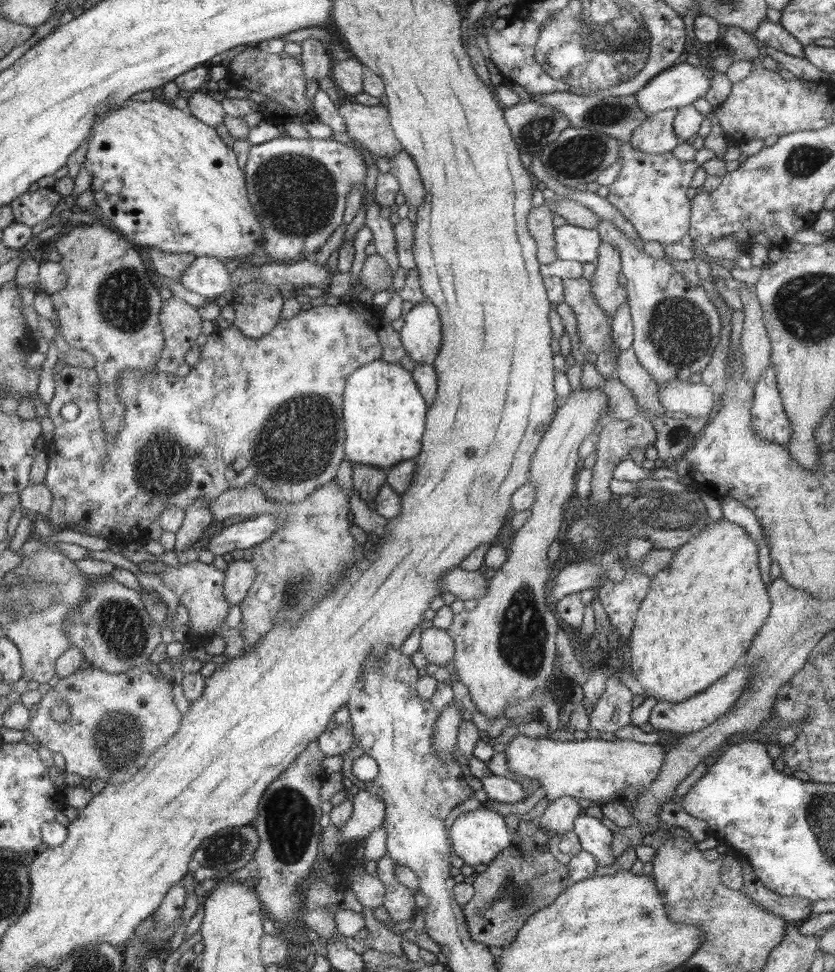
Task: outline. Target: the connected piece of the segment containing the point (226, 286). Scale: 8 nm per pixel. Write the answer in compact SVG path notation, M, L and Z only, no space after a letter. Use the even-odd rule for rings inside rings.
M212 256L196 257L182 273L179 283L210 300L222 295L226 297L232 288L230 274L233 268Z

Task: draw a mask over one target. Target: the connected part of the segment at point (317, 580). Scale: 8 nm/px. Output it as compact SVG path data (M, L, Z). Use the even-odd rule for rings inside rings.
M337 479L330 481L327 485L322 485L302 502L272 502L263 493L262 487L255 484L228 489L219 498L209 502L215 519L224 520L230 516L253 518L272 513L281 520L281 526L267 541L252 547L251 561L255 563L256 578L254 578L247 597L239 602L243 617L238 629L247 646L254 646L261 637L266 636L283 622L298 622L307 610L314 608L317 602L328 595L328 591L332 590L332 585L336 583L336 580L345 574L345 568L349 562L365 557L366 551L351 533L350 522L346 517L351 510L350 497L344 489L338 487L336 481Z

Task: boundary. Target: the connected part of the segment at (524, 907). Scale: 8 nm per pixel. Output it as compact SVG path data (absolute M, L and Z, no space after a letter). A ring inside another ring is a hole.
M522 820L513 835L514 844L491 861L485 872L476 875L471 884L475 895L462 906L472 939L488 947L512 944L532 914L550 906L572 884L567 866L548 852L548 834L538 828L536 820ZM494 904L498 908L508 906L508 916L488 916L488 909Z

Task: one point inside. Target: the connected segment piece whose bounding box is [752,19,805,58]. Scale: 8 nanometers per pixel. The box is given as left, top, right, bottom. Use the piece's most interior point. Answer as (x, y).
(768, 33)

